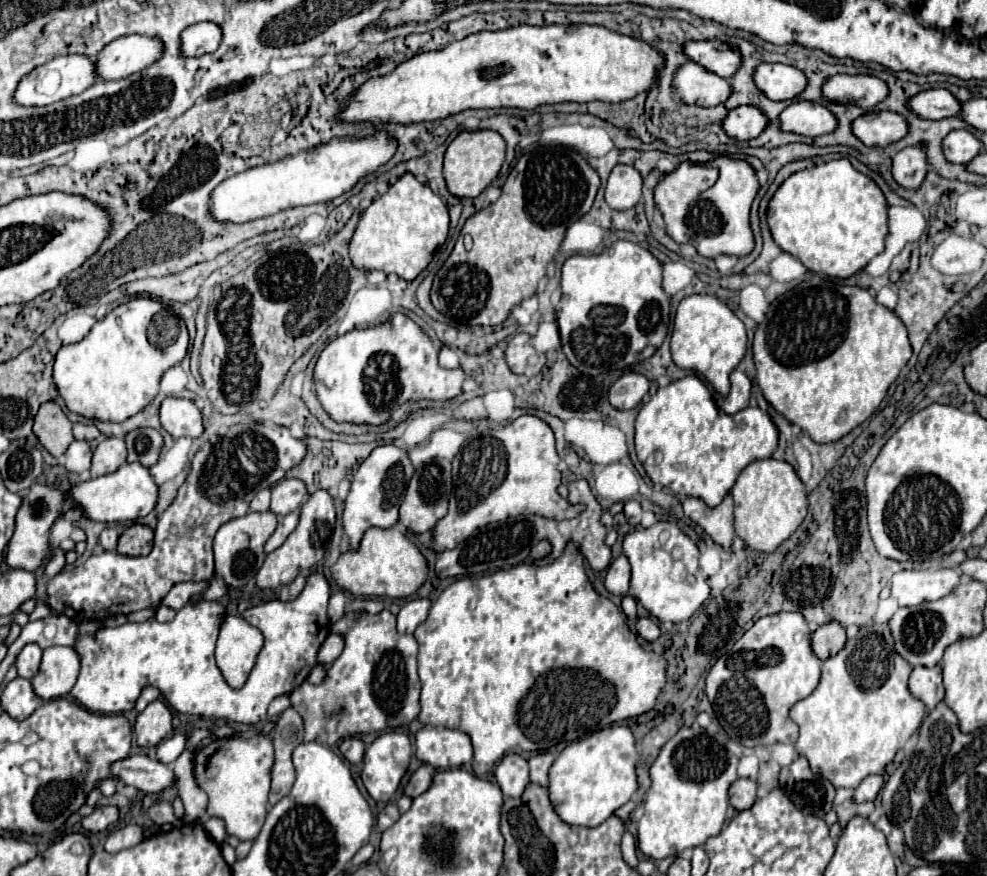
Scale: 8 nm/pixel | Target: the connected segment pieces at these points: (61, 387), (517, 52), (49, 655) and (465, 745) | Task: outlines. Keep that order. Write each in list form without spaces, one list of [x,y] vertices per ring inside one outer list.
[[[136,297],[96,321],[82,341],[60,347],[54,361],[54,383],[70,411],[100,421],[124,421],[156,397],[162,373],[178,365],[186,349],[188,331],[184,321],[160,301]]]
[[[518,25],[502,31],[478,31],[460,41],[452,41],[444,49],[418,53],[412,59],[400,63],[388,75],[368,79],[342,101],[338,121],[412,125],[444,119],[466,109],[484,107],[536,109],[538,105],[562,101],[622,103],[636,97],[638,93],[646,93],[648,89],[652,89],[664,63],[666,61],[662,53],[648,41],[610,31],[602,25]]]
[[[48,647],[44,649],[40,669],[32,679],[34,693],[44,701],[64,697],[72,691],[78,673],[80,673],[80,657],[76,655],[74,649]]]
[[[422,727],[416,733],[416,757],[436,769],[460,767],[472,761],[470,735],[460,729]]]

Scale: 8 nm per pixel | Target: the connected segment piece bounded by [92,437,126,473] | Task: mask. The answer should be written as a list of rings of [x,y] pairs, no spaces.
[[[108,437],[108,439],[104,439],[104,441],[96,447],[92,463],[96,463],[96,461],[106,461],[106,463],[110,463],[110,471],[108,471],[108,473],[112,473],[112,471],[116,469],[116,455],[120,455],[120,461],[122,461],[122,465],[124,465],[124,463],[126,463],[126,443],[124,443],[124,439]]]

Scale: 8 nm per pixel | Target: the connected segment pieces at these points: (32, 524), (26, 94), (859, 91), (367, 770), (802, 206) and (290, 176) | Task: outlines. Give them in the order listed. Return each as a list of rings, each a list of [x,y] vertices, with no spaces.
[[[36,483],[32,491],[22,499],[22,507],[18,509],[18,515],[16,515],[16,531],[8,543],[8,555],[6,555],[8,567],[26,569],[26,571],[34,571],[40,567],[42,559],[50,551],[48,533],[54,519],[56,519],[56,489],[50,485]]]
[[[60,55],[54,57],[52,61],[48,61],[46,65],[36,67],[32,73],[28,73],[16,93],[14,99],[20,105],[50,105],[56,101],[62,101],[66,97],[78,95],[82,91],[86,91],[88,87],[92,87],[98,81],[98,71],[96,71],[96,57],[88,57],[88,55]]]
[[[834,75],[826,81],[822,93],[834,103],[854,103],[862,109],[872,109],[886,99],[890,89],[874,75]]]
[[[384,731],[364,753],[362,783],[372,799],[388,801],[398,789],[412,757],[412,745],[406,733]]]
[[[836,159],[792,173],[770,199],[766,221],[776,245],[800,259],[806,269],[846,279],[882,253],[888,233],[886,209],[878,185],[856,171],[848,159]]]
[[[380,133],[380,135],[358,139],[358,141],[334,139],[328,145],[302,151],[278,163],[252,167],[244,173],[238,173],[222,181],[214,189],[212,199],[210,199],[212,217],[218,221],[242,223],[242,221],[274,215],[288,207],[332,201],[334,197],[348,191],[362,175],[372,173],[382,163],[386,163],[394,155],[394,151],[396,151],[396,141]]]

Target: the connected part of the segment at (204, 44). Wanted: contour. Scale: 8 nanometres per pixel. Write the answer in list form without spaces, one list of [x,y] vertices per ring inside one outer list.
[[[202,21],[190,25],[182,33],[182,53],[186,55],[204,55],[214,53],[222,41],[222,27],[212,21]]]

